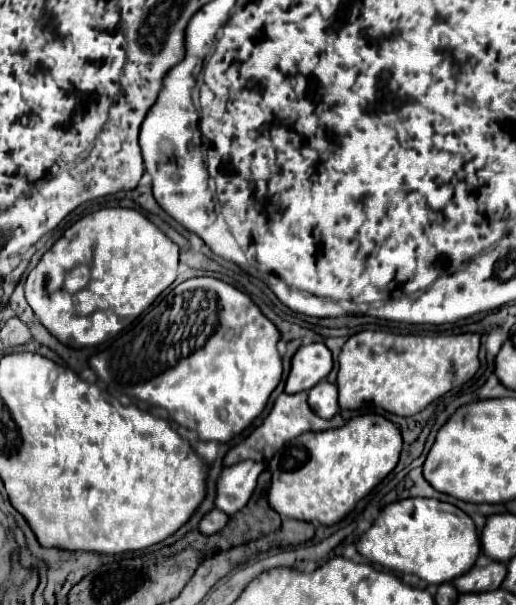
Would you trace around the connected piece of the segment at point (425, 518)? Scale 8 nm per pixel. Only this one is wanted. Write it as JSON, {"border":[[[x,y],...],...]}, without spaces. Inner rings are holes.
{"border":[[[405,498],[405,500],[395,500],[387,504],[379,518],[373,522],[371,530],[367,530],[357,542],[357,552],[367,558],[369,562],[389,566],[393,570],[405,572],[405,574],[417,574],[421,580],[427,584],[441,584],[441,582],[451,582],[453,578],[469,572],[481,552],[479,544],[479,534],[473,524],[473,520],[459,510],[453,504],[439,502],[433,498]]]}

